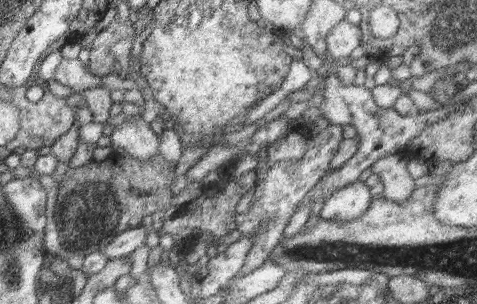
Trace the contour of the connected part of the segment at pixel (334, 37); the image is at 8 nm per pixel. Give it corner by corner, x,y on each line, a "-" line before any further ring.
343,20
335,26
326,37
327,51
331,53
334,63
339,59
345,59
351,55
355,47
359,47
362,31
360,26
355,26
347,20

